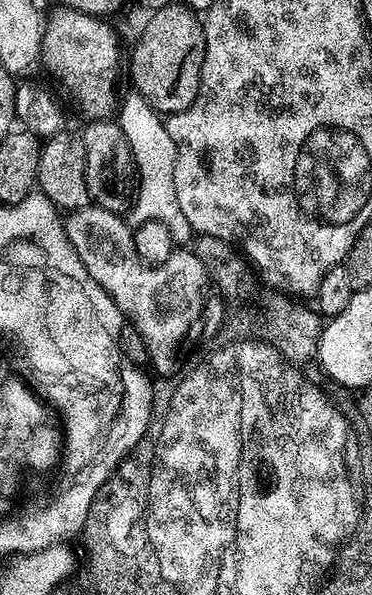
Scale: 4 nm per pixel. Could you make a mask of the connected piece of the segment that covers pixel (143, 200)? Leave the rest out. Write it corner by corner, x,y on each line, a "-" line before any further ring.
166,121
160,126
126,126
123,130
129,148
132,149
134,173
137,175
137,189
125,214
127,225
136,228
147,221
159,221
168,228
176,243
190,243
193,231
189,220
185,220
185,212
181,212
181,204
177,202
177,192
173,184
175,145
173,136
169,136
167,131

